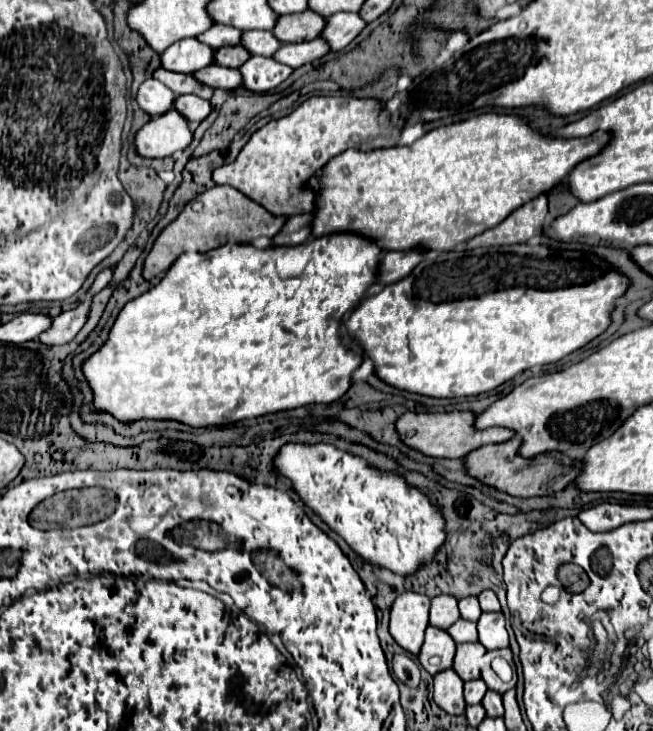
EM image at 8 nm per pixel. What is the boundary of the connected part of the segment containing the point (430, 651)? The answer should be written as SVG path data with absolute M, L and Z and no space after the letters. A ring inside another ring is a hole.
M429 625L425 629L425 641L423 641L421 651L419 651L419 663L423 665L423 669L429 675L435 675L435 673L439 673L443 669L449 669L451 663L453 663L453 655L455 655L455 641L451 639L451 635L447 631L443 631L443 629L437 629L437 627ZM433 655L441 657L439 665L431 665L427 661Z

